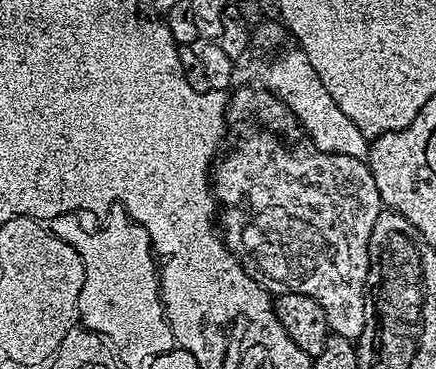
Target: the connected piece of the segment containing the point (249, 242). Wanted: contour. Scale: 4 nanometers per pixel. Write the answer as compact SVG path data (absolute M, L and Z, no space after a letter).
M249 134L225 159L211 170L211 185L220 209L233 218L233 227L224 231L226 246L238 262L270 295L304 294L321 304L329 329L344 338L356 339L365 323L365 285L369 271L371 228L381 214L383 203L368 161L324 154L312 145L288 150L273 134Z

